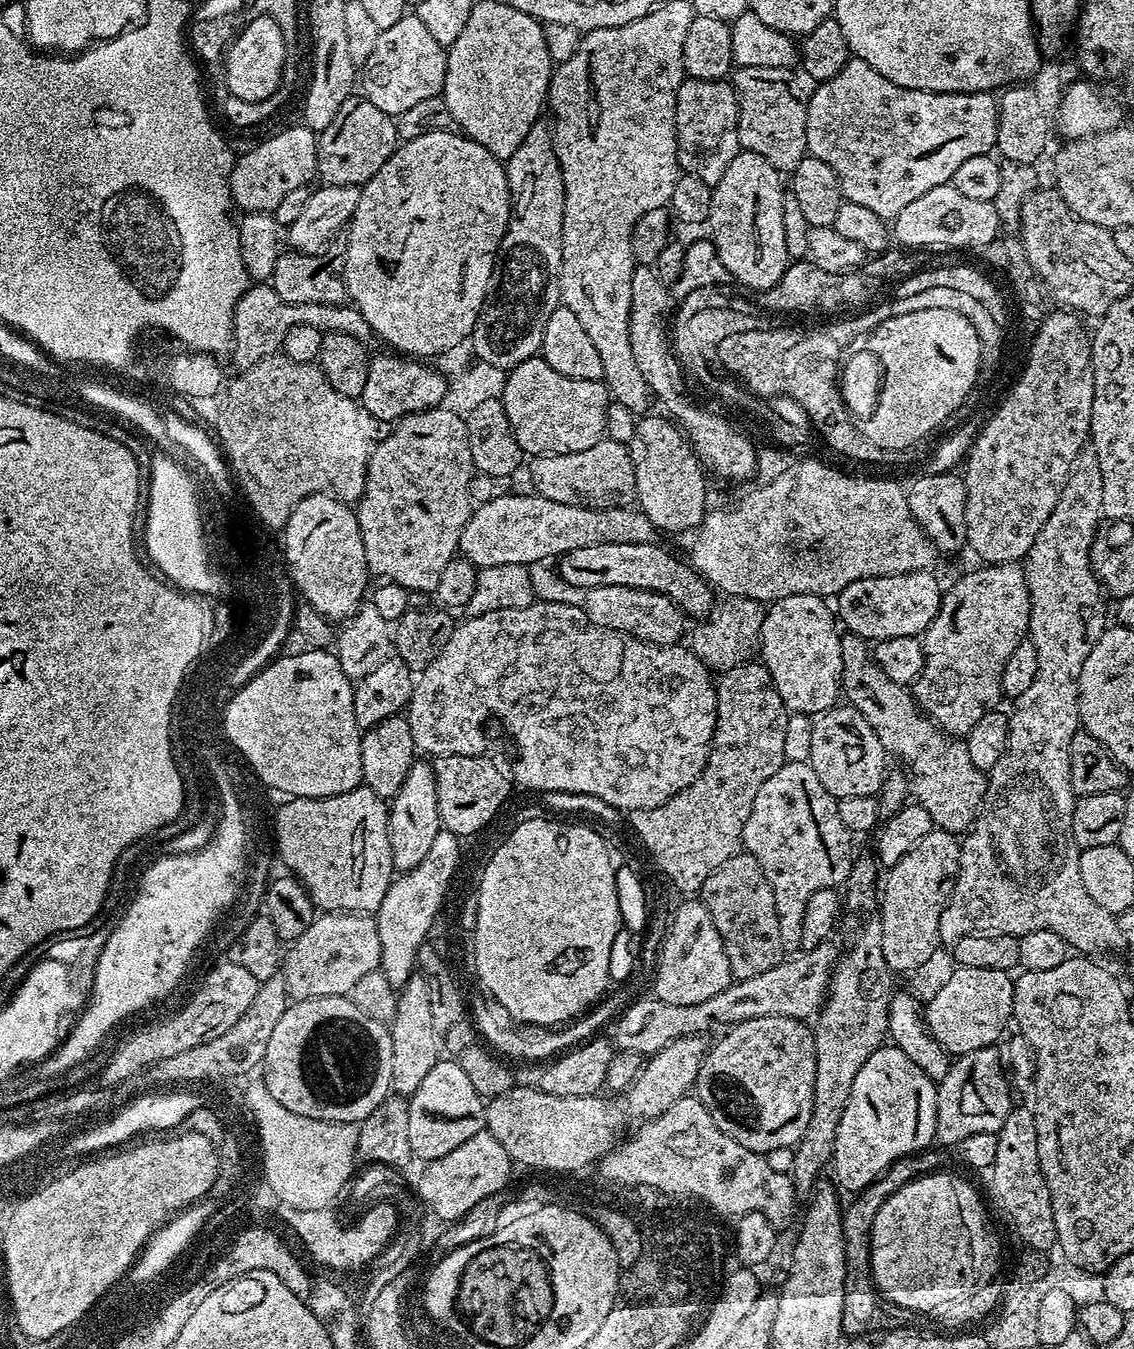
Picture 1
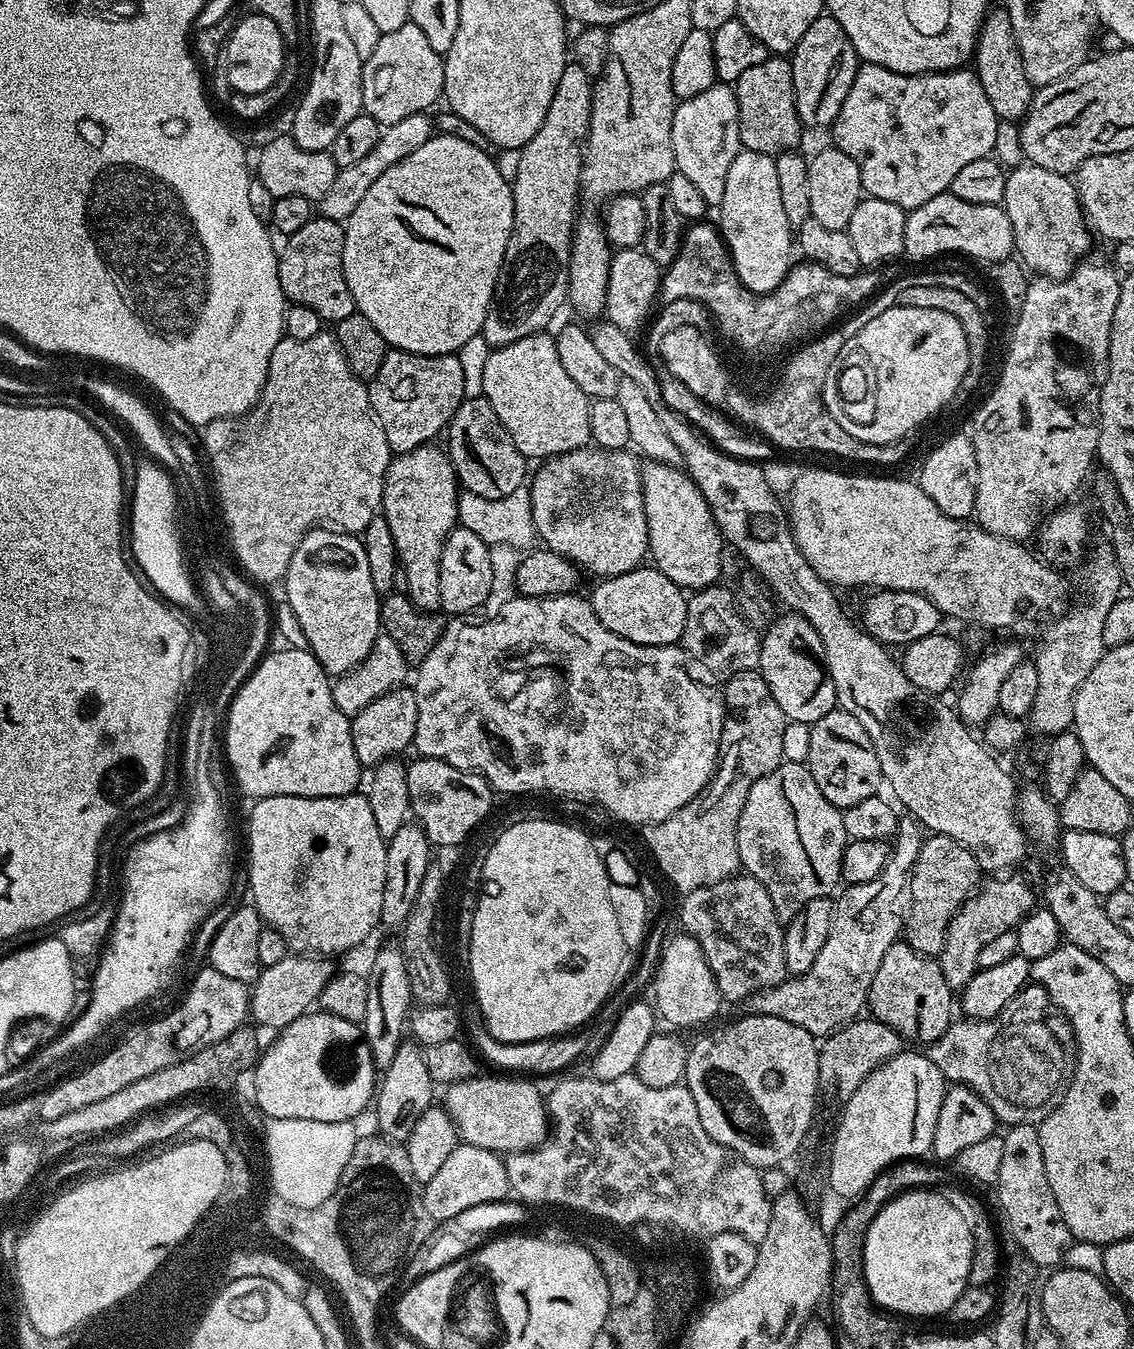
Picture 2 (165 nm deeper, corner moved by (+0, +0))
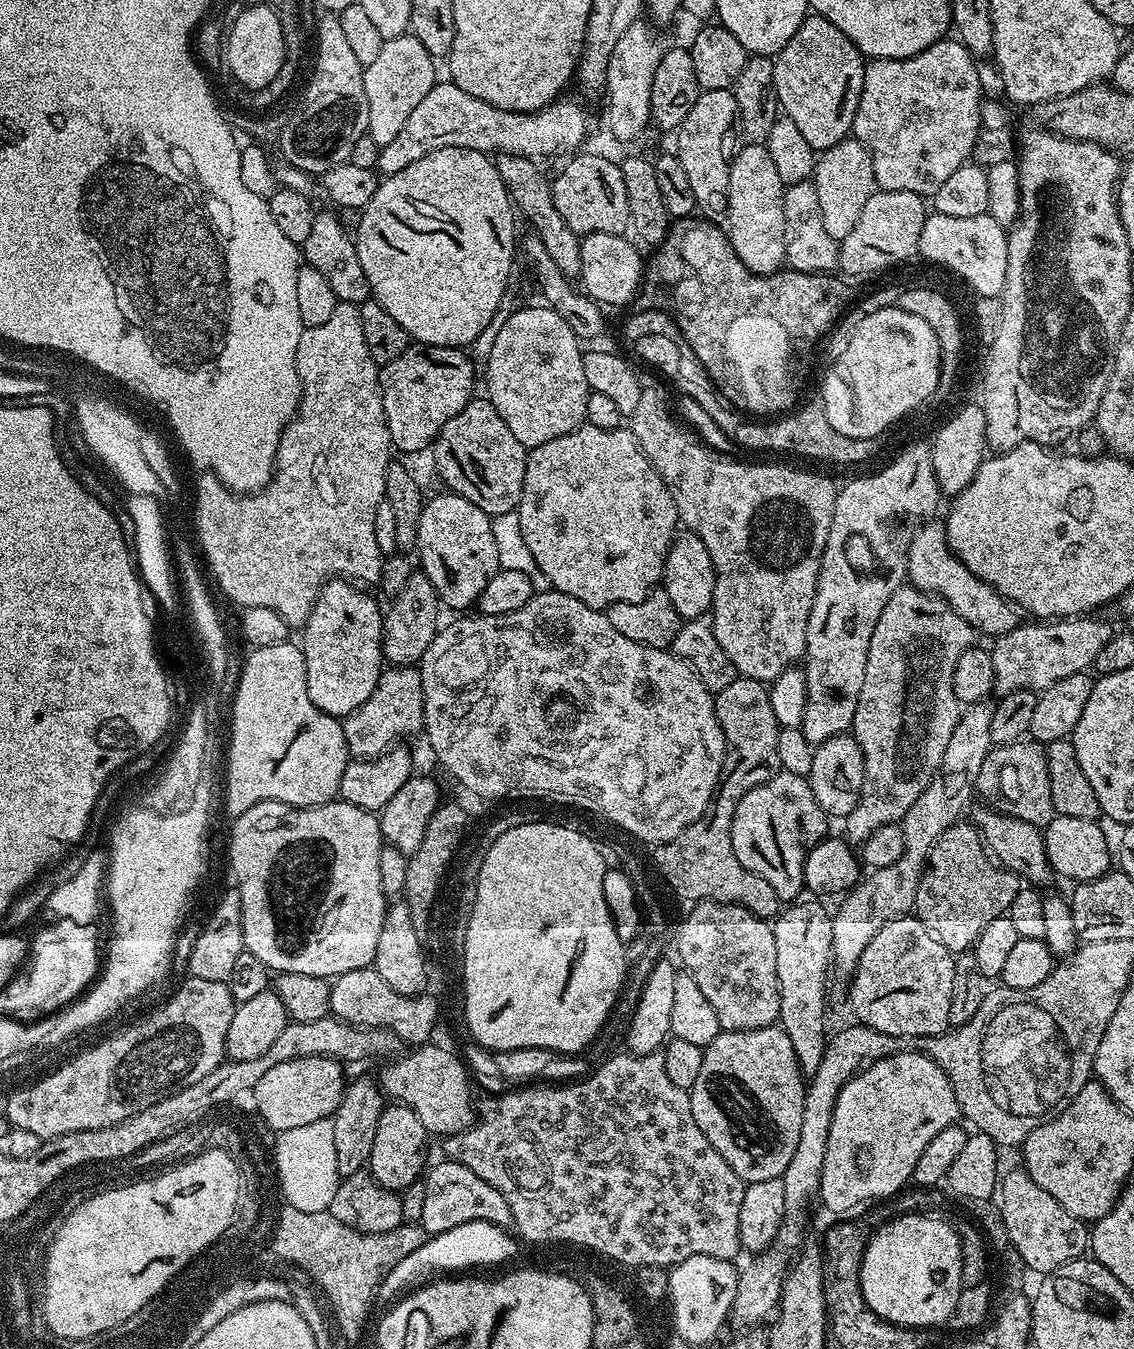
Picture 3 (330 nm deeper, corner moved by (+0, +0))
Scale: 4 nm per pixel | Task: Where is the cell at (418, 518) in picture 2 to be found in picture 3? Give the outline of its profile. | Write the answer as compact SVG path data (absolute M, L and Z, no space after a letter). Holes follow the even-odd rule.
M413 571L412 576L406 578L402 590L390 600L389 608L384 612L384 658L392 666L416 666L426 654L430 642L435 638L438 631L436 619L440 616L442 605L440 595L434 590L430 578L424 576L423 571Z

